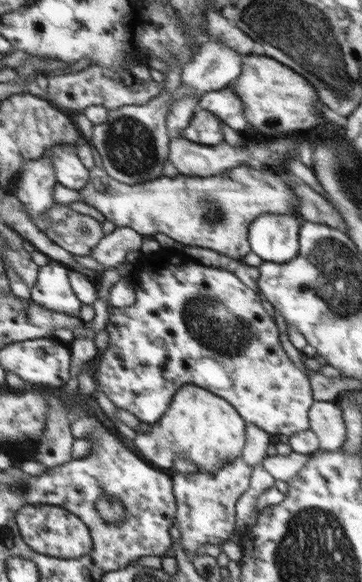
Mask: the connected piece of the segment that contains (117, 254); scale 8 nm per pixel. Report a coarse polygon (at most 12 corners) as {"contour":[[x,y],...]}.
{"contour":[[132,227],[116,228],[92,256],[118,267],[140,251],[143,236]]}

